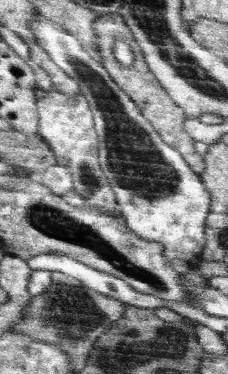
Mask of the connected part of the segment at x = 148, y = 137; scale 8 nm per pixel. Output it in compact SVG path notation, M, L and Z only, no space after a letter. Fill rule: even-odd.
M39 16L31 22L34 33L40 45L48 51L53 61L71 75L83 91L84 97L90 101L96 114L96 130L100 133L100 157L104 172L116 190L117 199L122 207L122 213L128 221L128 226L137 235L157 241L165 246L164 255L171 260L197 260L206 244L205 222L211 207L209 192L205 189L199 174L185 162L181 151L169 145L157 128L142 112L139 104L133 100L117 84L111 72L99 63L91 53L87 53L77 36L67 33L55 22Z

